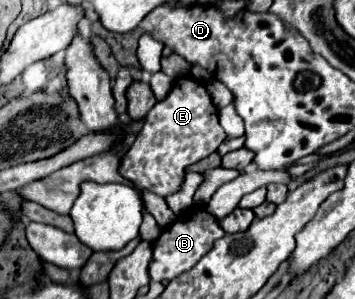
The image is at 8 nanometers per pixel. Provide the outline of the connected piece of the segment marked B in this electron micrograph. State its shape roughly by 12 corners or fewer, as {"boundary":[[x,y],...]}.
{"boundary":[[206,207],[164,227],[150,281],[172,281],[224,235]]}

